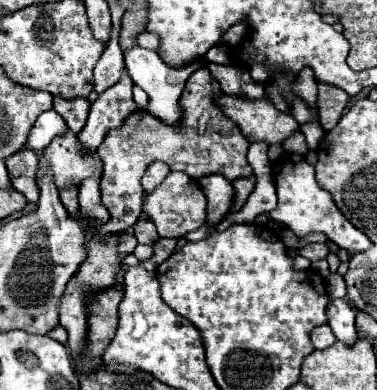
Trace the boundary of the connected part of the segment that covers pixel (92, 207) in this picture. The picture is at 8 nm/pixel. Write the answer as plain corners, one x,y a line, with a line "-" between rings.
99,177
97,179
85,179
79,187
79,209
81,219
87,225
87,219
97,219
105,223
109,219
109,213
105,207
101,207
101,193
99,193

